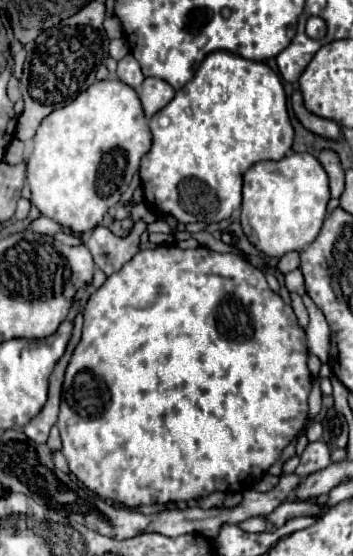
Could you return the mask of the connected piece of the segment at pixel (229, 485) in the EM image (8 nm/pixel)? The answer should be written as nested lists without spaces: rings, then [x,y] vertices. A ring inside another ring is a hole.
[[[154,247],[138,251],[118,273],[106,279],[106,283],[94,291],[84,307],[84,329],[78,347],[66,369],[62,387],[62,405],[58,417],[58,429],[62,437],[62,453],[70,465],[70,471],[90,491],[98,493],[110,503],[124,507],[140,507],[168,501],[190,501],[206,497],[214,491],[228,493],[250,489],[268,467],[280,457],[282,449],[294,439],[308,417],[308,395],[312,389],[312,377],[306,367],[304,383],[304,359],[308,359],[306,333],[298,327],[296,315],[280,295],[266,289],[266,277],[260,269],[242,261],[234,253],[216,253],[208,247],[180,249]]]

